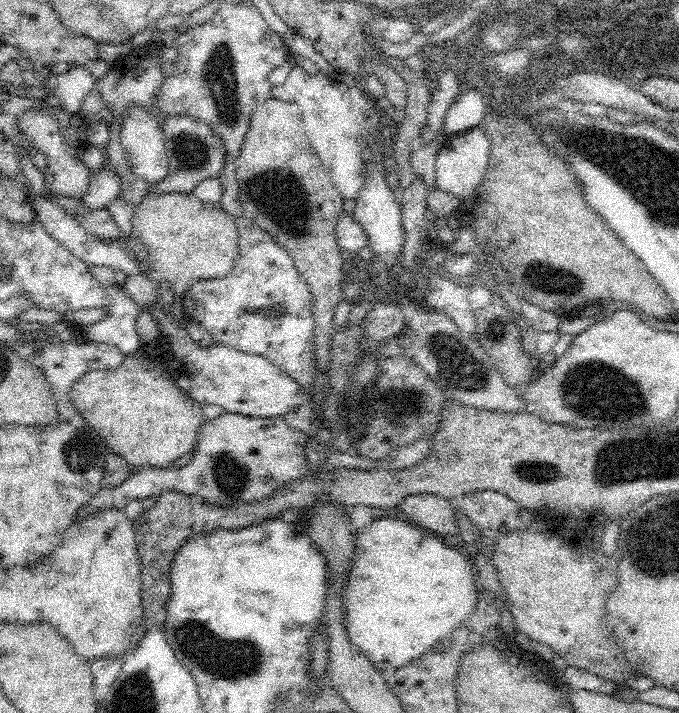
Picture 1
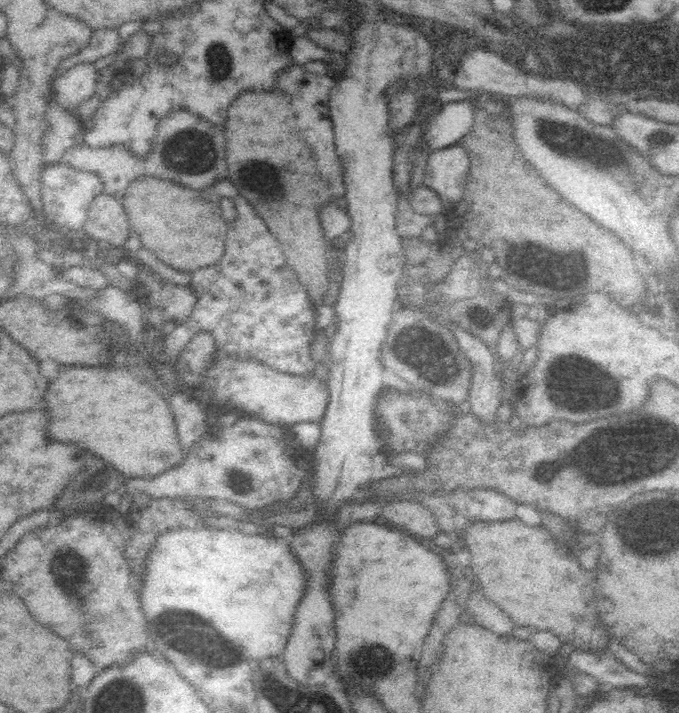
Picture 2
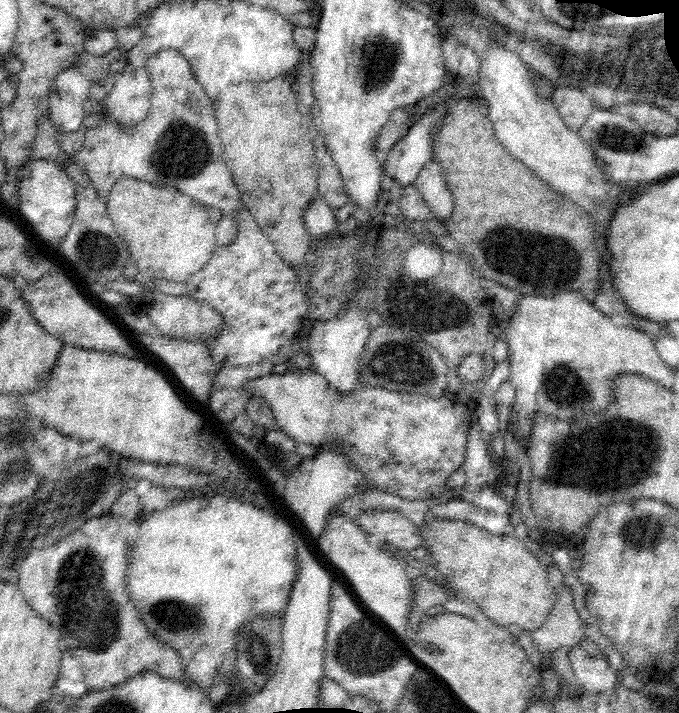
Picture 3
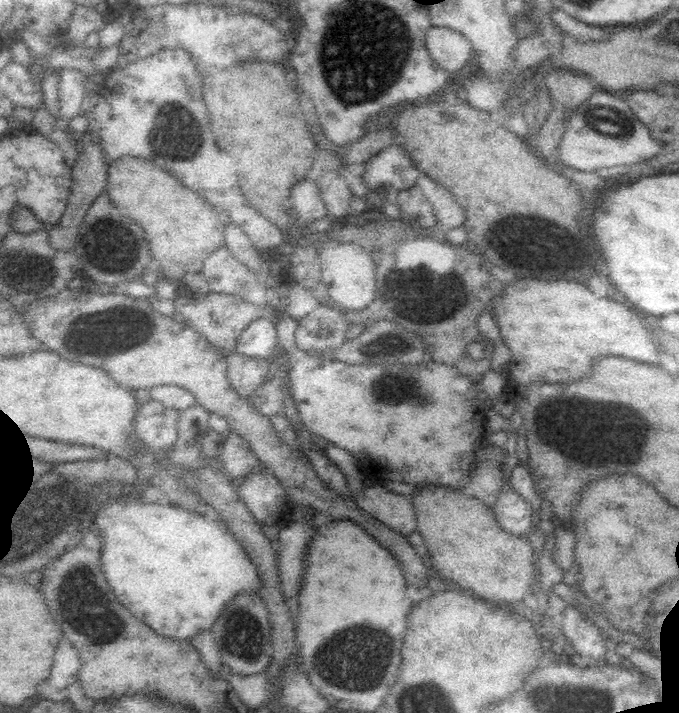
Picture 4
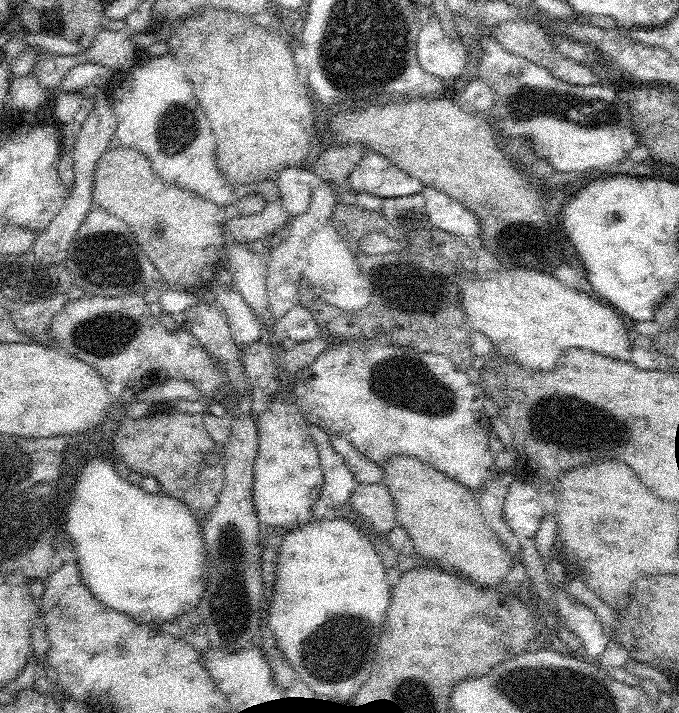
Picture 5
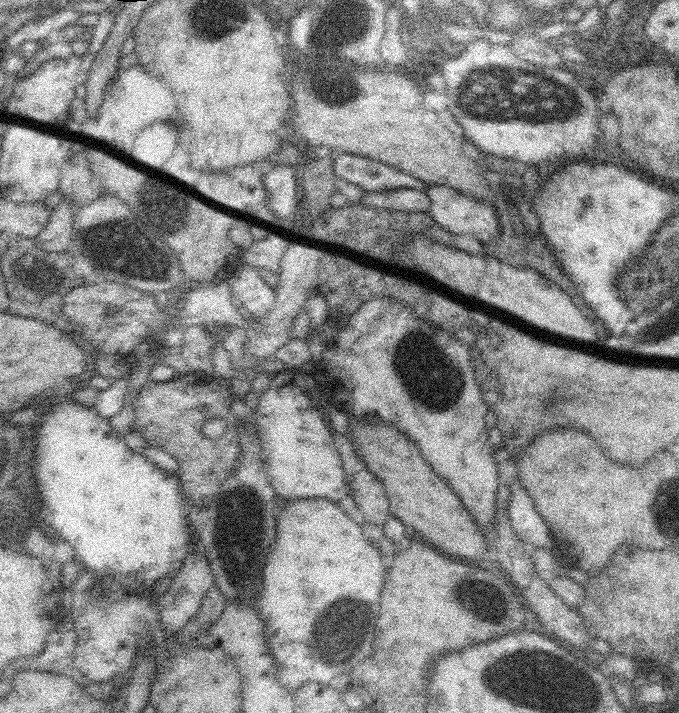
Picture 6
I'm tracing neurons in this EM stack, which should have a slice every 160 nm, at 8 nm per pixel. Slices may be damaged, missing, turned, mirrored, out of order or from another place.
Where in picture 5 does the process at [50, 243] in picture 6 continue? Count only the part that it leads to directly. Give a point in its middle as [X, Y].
[52, 246]

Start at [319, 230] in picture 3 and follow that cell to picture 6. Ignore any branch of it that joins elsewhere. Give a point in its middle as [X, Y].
[281, 186]

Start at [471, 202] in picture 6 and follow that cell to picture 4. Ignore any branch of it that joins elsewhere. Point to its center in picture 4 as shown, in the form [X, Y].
[449, 214]

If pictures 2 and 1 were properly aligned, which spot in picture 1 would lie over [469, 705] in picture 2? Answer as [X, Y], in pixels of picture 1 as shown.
[475, 706]

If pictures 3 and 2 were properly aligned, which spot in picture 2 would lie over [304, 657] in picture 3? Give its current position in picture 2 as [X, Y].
[299, 670]

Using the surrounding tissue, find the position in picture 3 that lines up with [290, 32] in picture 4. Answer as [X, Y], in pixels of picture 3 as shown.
[293, 31]

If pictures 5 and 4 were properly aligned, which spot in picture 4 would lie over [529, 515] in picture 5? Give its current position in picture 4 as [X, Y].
[528, 518]

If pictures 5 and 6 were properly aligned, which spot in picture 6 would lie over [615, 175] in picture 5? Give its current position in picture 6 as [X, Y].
[611, 181]

